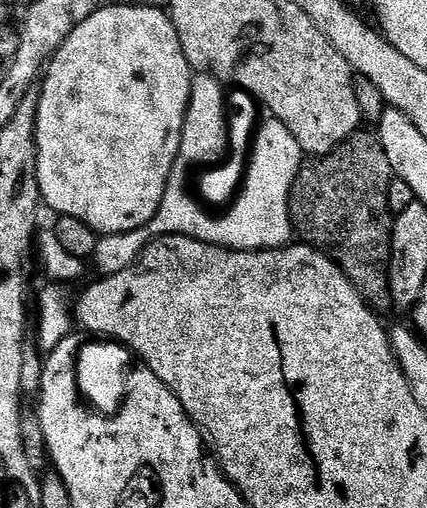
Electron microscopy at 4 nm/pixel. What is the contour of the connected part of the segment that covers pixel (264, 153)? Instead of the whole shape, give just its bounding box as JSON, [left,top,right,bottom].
[109,75,304,273]

